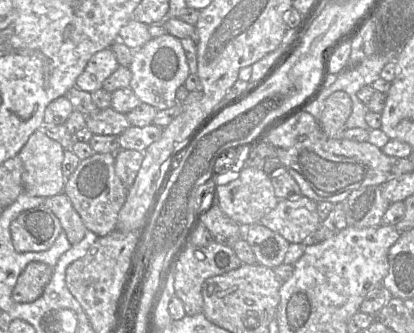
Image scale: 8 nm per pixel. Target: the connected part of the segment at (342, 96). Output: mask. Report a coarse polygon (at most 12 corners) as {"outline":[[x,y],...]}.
{"outline":[[348,94],[324,102],[318,121],[331,139],[344,138],[352,111]]}

